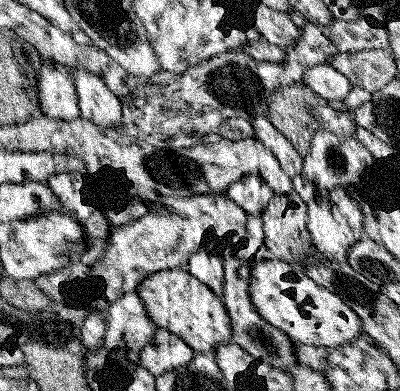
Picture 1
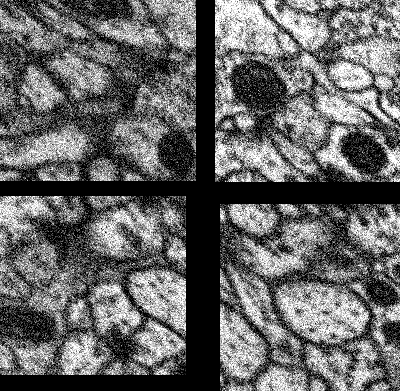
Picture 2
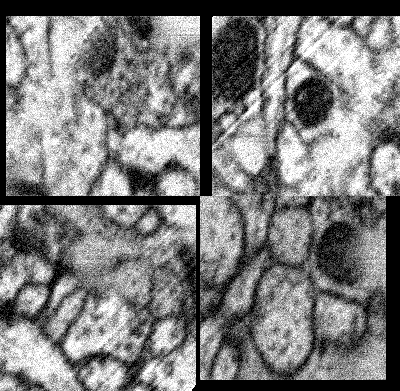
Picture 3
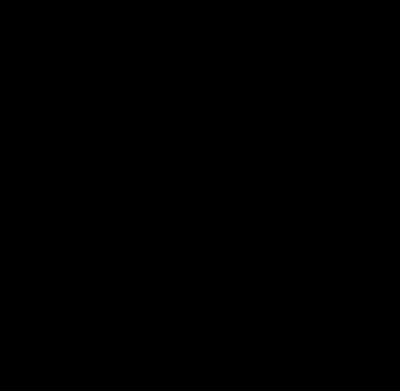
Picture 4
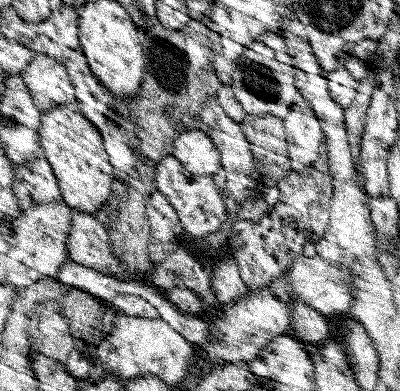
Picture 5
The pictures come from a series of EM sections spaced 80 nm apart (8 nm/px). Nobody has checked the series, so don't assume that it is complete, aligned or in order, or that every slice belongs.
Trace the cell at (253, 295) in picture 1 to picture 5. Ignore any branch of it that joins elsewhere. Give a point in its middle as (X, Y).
(112, 47)

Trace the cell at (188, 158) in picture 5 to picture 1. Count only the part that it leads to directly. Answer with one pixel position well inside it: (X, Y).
(254, 195)

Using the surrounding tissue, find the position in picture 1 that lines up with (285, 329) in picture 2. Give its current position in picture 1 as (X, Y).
(260, 316)

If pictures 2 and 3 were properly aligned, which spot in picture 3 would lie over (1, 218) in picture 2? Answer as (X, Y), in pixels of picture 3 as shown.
(118, 329)

